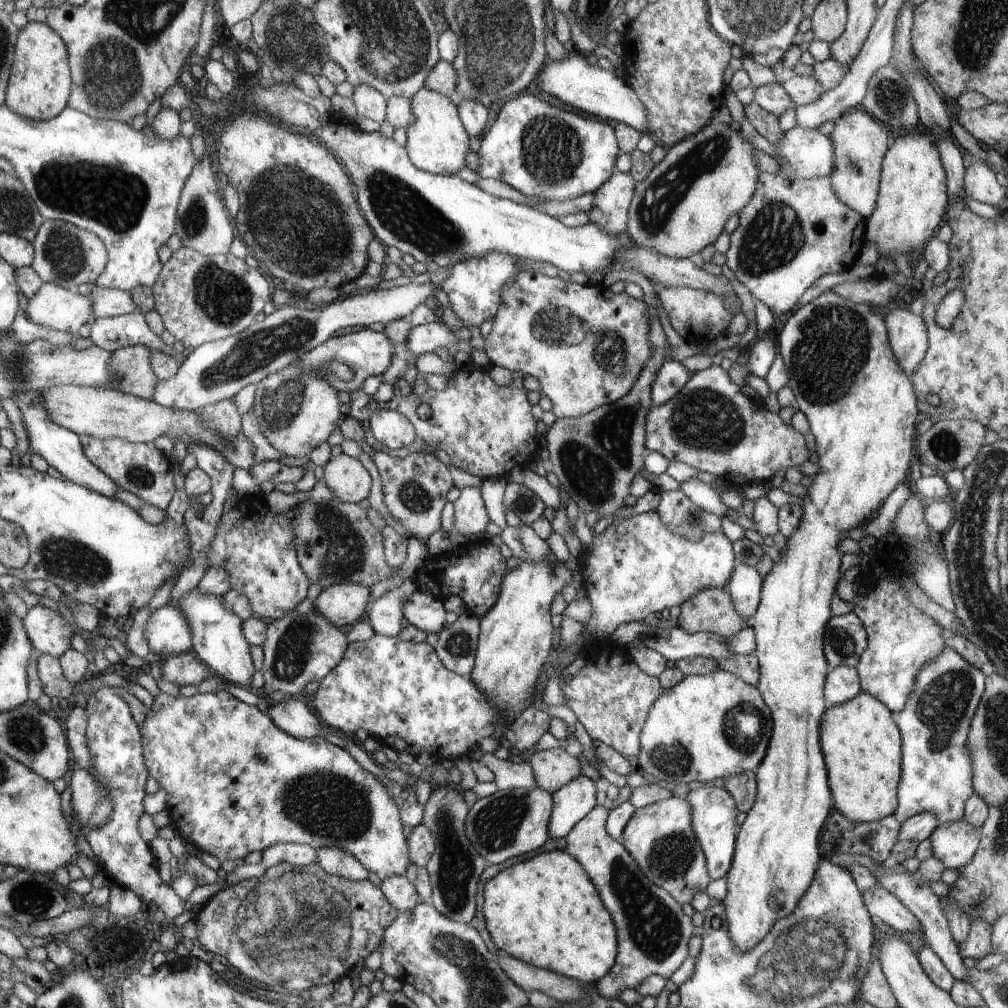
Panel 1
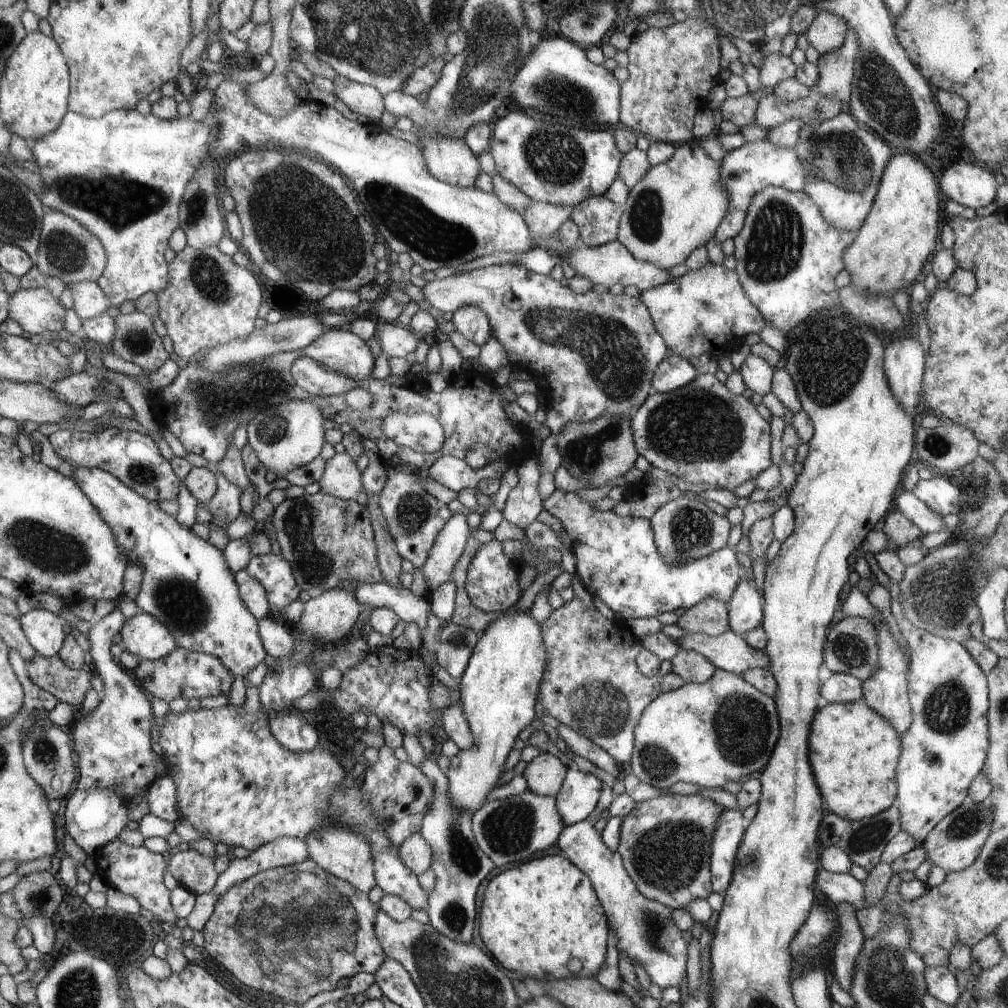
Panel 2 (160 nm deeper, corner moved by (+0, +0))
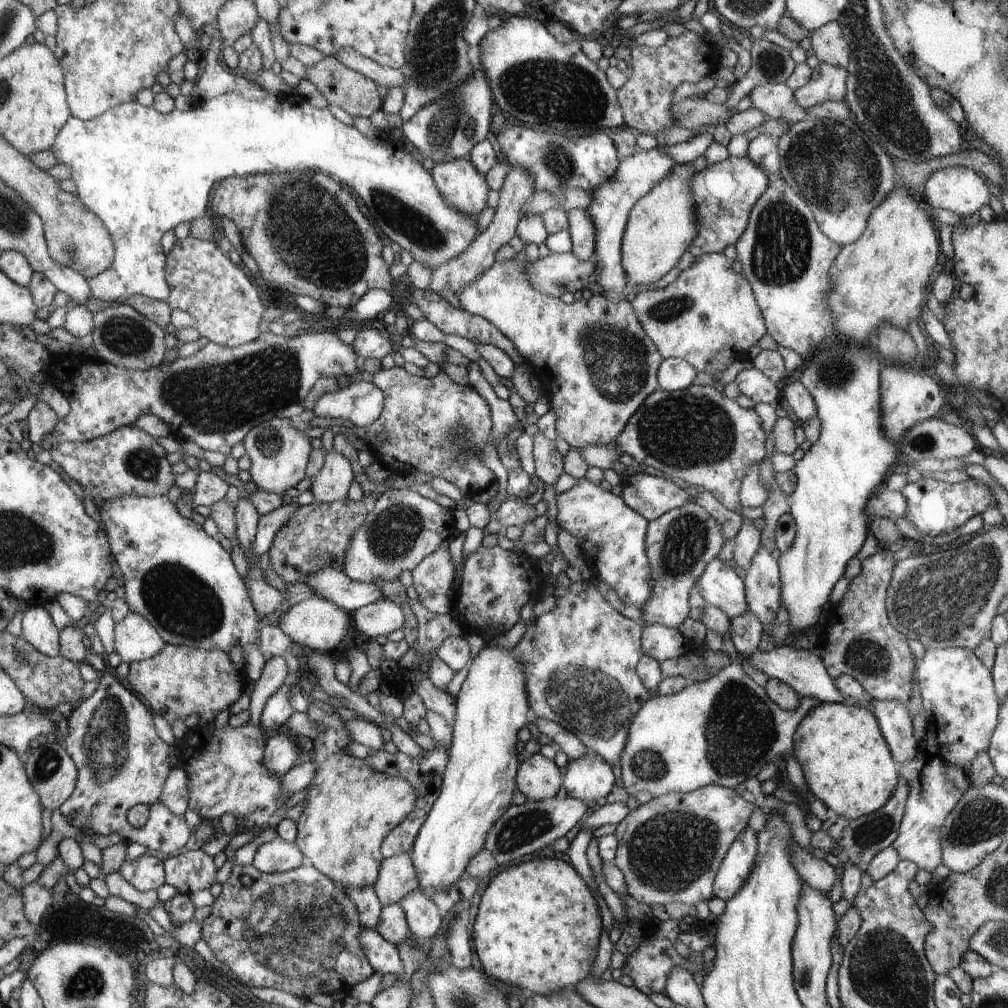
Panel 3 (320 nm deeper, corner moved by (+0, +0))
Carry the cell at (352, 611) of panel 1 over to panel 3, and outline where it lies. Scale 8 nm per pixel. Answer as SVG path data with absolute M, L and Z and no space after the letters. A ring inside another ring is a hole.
M312 595L312 597L290 607L288 612L281 616L279 627L292 643L299 643L300 646L316 652L331 654L341 651L342 639L344 636L350 635L353 625L352 614L346 609Z

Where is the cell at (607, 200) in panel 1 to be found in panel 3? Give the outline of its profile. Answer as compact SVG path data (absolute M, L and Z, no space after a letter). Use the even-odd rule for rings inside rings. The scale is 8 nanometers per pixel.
M574 209L566 214L573 244L571 253L579 261L586 262L594 256L595 249L595 228L589 212L586 209Z

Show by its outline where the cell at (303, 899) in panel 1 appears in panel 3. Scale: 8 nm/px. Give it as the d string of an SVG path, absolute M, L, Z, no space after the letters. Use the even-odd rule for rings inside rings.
M308 861L304 862L298 868L283 873L263 873L252 865L234 865L230 876L225 883L221 884L222 891L216 902L212 913L203 920L201 938L211 948L215 957L228 965L232 971L242 980L248 987L268 987L284 990L293 995L298 995L302 999L318 998L318 994L338 994L338 990L348 993L356 984L370 978L374 973L373 965L366 956L364 947L361 946L360 932L361 919L360 911L354 904L353 900L335 883L329 876L320 872L317 867L312 866ZM248 874L254 880L252 888L244 888L240 883L240 878Z

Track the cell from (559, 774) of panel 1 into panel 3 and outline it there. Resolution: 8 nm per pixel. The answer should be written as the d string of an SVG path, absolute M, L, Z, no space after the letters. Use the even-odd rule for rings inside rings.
M541 753L524 758L517 774L518 790L528 801L543 801L556 796L563 775L554 760Z

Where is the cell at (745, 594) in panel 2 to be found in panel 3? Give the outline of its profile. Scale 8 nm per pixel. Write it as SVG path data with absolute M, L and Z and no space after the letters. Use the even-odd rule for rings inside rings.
M750 610L731 620L732 640L736 651L742 657L748 657L759 648L763 639L763 624Z

